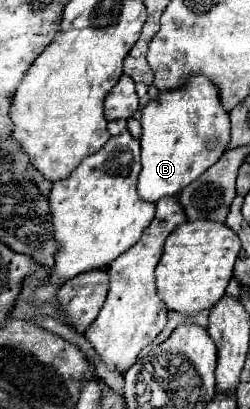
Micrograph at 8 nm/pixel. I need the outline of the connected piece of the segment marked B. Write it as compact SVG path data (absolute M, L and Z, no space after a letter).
M191 77L191 85L187 85L187 89L175 89L171 93L159 95L155 101L149 101L147 107L143 109L141 127L143 127L141 135L143 169L139 173L137 193L143 201L151 203L157 203L163 197L173 197L189 183L199 179L223 155L229 141L229 115L219 105L219 95L215 93L215 87L211 87L207 77Z

